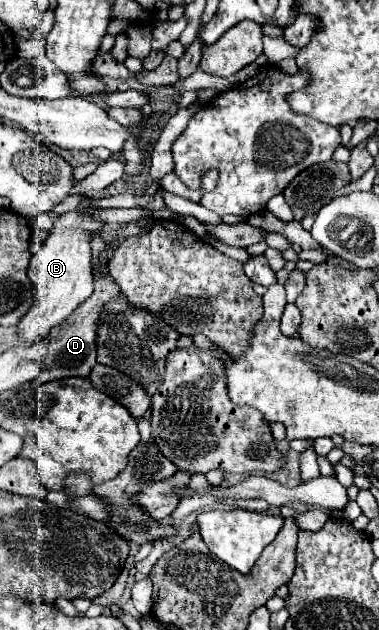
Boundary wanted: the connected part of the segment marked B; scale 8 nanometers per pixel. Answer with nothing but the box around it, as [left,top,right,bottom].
[17,210,103,348]

